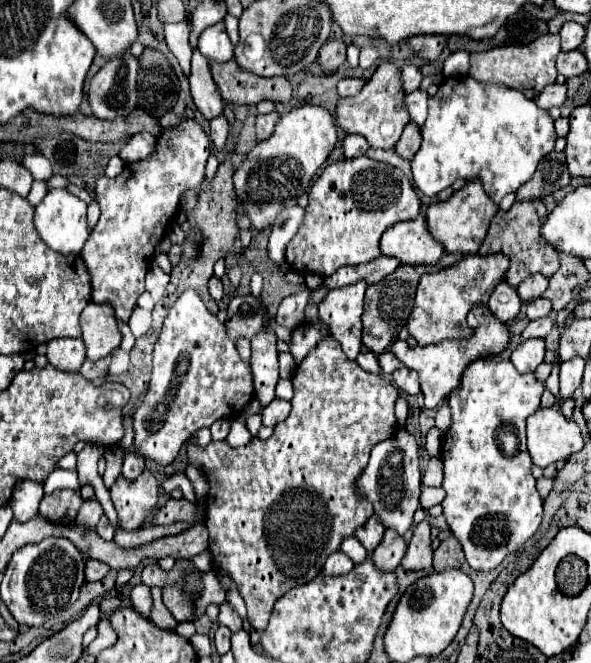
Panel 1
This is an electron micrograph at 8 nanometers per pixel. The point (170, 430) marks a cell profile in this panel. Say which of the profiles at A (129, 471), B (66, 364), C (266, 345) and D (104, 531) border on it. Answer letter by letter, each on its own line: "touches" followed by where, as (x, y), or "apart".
A: touches (140, 455)
B: apart
C: touches (253, 380)
D: apart

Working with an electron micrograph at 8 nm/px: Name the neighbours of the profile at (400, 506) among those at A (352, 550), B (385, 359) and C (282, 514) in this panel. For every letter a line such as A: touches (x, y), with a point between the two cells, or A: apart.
A: apart
B: apart
C: touches (364, 469)

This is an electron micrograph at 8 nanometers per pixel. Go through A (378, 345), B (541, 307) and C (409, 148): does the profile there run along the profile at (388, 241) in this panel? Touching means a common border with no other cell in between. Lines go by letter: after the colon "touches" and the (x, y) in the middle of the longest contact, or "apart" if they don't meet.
A: touches (422, 265)
B: apart
C: apart

